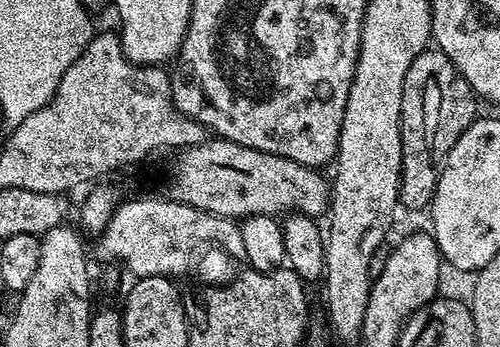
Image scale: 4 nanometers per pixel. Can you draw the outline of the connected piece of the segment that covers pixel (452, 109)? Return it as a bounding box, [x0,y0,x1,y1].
[398,47,477,210]

